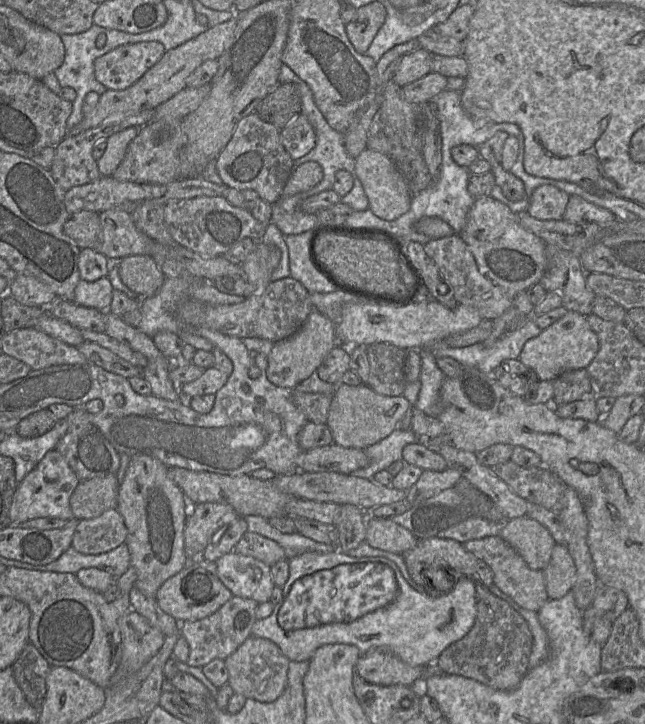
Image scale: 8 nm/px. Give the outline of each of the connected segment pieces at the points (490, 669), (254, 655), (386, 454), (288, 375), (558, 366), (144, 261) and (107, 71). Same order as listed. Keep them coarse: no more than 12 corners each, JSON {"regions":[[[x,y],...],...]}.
{"regions":[[[476,583],[473,627],[434,664],[500,691],[530,671],[526,620]],[[250,636],[225,660],[234,693],[262,703],[285,690],[290,660]],[[396,428],[364,449],[368,465],[350,475],[372,479],[402,460],[418,442],[411,429]],[[313,309],[274,343],[267,378],[293,389],[336,345],[334,323]],[[568,311],[528,340],[518,360],[539,380],[586,369],[598,336]],[[146,255],[122,258],[119,276],[140,301],[156,294],[165,276]],[[157,41],[124,44],[94,61],[110,90],[133,85],[166,52]]]}

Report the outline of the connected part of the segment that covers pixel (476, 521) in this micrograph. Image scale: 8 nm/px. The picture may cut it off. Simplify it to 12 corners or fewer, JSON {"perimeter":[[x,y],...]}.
{"perimeter":[[480,517],[438,533],[462,544],[500,534],[503,524]]}

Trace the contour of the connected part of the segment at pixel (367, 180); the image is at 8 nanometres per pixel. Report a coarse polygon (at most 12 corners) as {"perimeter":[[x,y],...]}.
{"perimeter":[[366,148],[355,176],[369,210],[393,221],[412,195],[389,156]]}

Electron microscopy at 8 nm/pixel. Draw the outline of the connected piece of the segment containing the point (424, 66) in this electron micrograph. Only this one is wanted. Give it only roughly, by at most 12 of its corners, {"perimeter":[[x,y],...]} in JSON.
{"perimeter":[[419,47],[402,57],[393,81],[401,88],[431,71]]}

